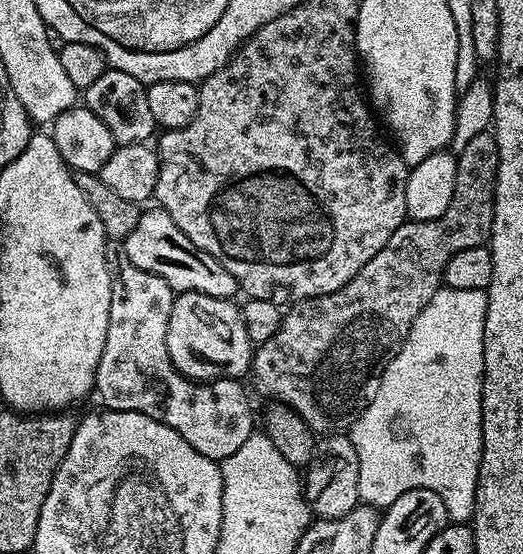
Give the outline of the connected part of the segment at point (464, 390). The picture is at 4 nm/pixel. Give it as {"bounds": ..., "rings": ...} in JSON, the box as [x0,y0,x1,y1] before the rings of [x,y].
{"bounds":[348,286,486,524],"rings":[[[441,286],[424,305],[424,309],[412,321],[408,329],[408,337],[402,343],[402,348],[394,354],[393,359],[381,368],[377,376],[378,388],[370,399],[370,404],[361,408],[360,414],[355,418],[348,434],[352,445],[356,449],[356,457],[360,457],[360,493],[359,500],[365,506],[385,509],[400,497],[400,493],[408,493],[408,489],[432,489],[440,501],[444,501],[444,509],[450,515],[454,523],[469,524],[474,518],[474,498],[476,497],[476,485],[480,473],[480,457],[482,456],[482,382],[484,381],[484,321],[486,320],[486,292],[476,289],[452,289]]]}

